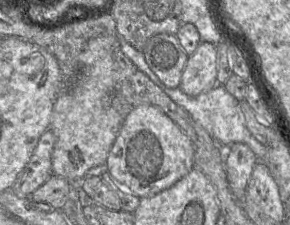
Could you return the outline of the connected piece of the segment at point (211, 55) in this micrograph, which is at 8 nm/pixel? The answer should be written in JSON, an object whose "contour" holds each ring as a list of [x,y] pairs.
{"contour":[[[201,42],[188,57],[179,88],[189,96],[197,96],[217,85],[217,48],[215,44]]]}

